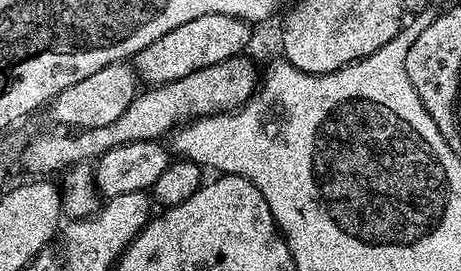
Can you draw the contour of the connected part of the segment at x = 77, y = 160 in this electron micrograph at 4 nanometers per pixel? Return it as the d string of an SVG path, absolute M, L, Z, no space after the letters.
M240 55L225 59L221 63L213 63L213 67L201 67L201 71L185 75L185 79L147 87L144 90L144 93L142 90L135 96L133 103L129 103L125 115L113 119L113 123L78 131L37 134L23 149L23 165L31 172L28 174L57 175L70 169L72 165L94 162L113 147L138 141L158 141L189 121L239 109L257 92L257 73L255 77L255 65L247 55Z

